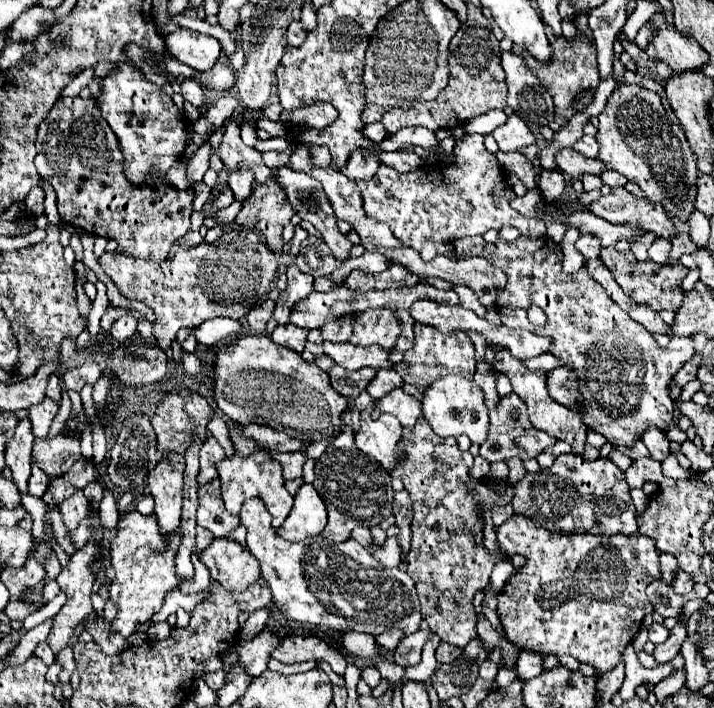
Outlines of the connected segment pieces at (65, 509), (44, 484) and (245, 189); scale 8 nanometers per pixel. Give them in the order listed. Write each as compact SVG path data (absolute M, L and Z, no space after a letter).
M78 489L70 499L66 499L66 501L60 503L60 511L62 511L62 517L64 517L64 525L68 527L70 533L74 533L76 527L78 527L78 523L88 515L88 507L90 507L90 503L84 497L82 489Z
M32 467L32 475L30 475L30 481L28 481L28 487L30 487L30 495L32 497L42 497L48 489L48 483L50 483L50 477L40 469L40 467Z
M236 169L228 173L228 187L232 189L236 201L244 201L250 195L252 183L254 183L254 173L250 169Z

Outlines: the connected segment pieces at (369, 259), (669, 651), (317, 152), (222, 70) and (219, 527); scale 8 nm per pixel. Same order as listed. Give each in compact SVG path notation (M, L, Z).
M365 252L363 255L349 259L343 266L336 268L330 279L341 281L347 278L352 270L360 269L364 272L380 273L387 268L386 257L379 252Z
M684 617L682 621L678 621L678 625L670 631L668 641L656 645L656 649L654 649L654 659L656 659L660 665L672 661L672 659L680 653L682 641L686 639L686 621L688 621L686 617Z
M324 147L310 149L310 157L312 157L312 167L320 167L320 169L324 169L324 165L330 165L332 161L332 155Z
M218 61L218 65L214 65L210 71L198 73L198 83L204 85L208 91L216 91L216 93L232 91L235 81L234 69L226 61Z
M214 479L208 485L198 487L198 525L208 529L214 537L226 537L238 527L238 519L230 517L220 497L220 481Z

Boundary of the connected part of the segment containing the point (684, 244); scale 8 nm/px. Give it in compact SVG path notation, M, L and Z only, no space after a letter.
M680 233L680 237L674 237L674 239L672 239L670 257L672 257L672 259L680 259L684 253L694 253L696 249L698 249L698 245L692 243L690 235L688 235L688 233Z

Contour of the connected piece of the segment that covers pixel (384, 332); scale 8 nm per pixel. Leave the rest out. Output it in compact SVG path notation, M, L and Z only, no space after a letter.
M382 307L382 309L366 309L360 313L352 313L348 323L352 325L352 345L368 347L380 345L384 351L392 351L396 339L402 331L402 321L396 311Z

